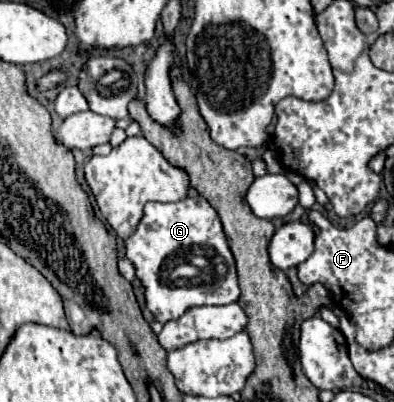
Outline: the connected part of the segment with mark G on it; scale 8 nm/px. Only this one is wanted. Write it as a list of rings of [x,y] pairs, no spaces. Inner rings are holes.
[[[201,195],[187,197],[177,203],[147,203],[139,229],[125,241],[125,245],[127,259],[131,259],[137,267],[137,277],[145,287],[147,309],[159,323],[177,319],[197,305],[235,303],[241,295],[235,259],[227,245],[219,215]],[[177,255],[183,255],[187,265],[193,265],[191,257],[195,259],[197,275],[189,277],[185,285],[177,285]]]

